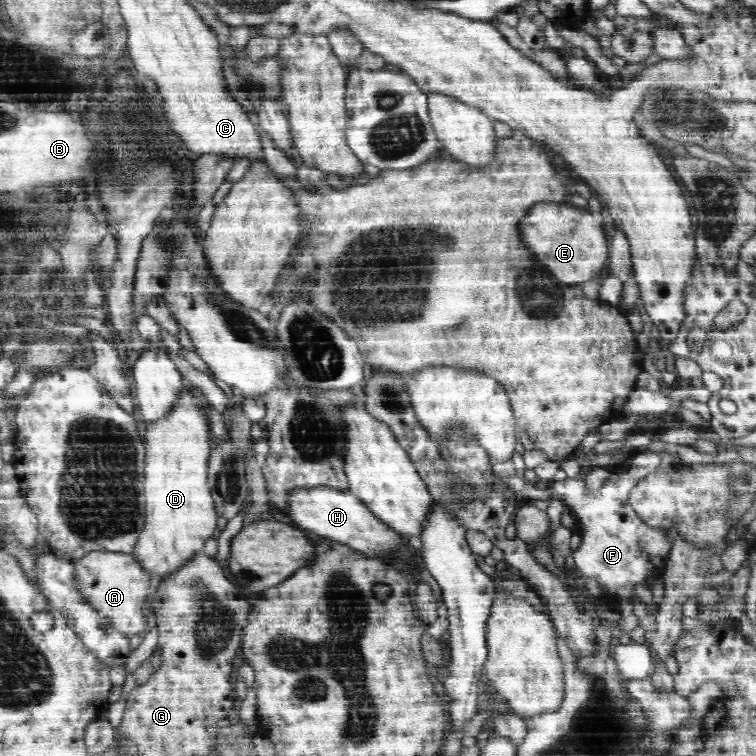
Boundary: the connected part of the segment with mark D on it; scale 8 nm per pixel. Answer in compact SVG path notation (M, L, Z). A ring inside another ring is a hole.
M183 386L182 398L178 400L174 412L154 424L143 422L145 426L144 444L146 460L144 467L143 491L145 494L145 526L140 532L133 552L138 564L146 573L168 577L188 564L196 554L202 552L205 542L212 538L219 520L215 503L208 485L208 459L211 452L208 418L198 407L192 389Z

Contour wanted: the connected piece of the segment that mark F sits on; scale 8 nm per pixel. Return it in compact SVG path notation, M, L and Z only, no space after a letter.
M645 450L638 456L634 454L634 458L630 455L624 458L618 466L618 474L612 472L598 490L588 490L585 482L575 477L553 481L551 487L556 496L562 496L570 504L584 528L582 544L572 552L570 563L584 577L598 580L606 592L618 594L617 604L630 598L636 584L646 582L646 578L649 582L662 579L666 572L666 568L662 568L666 566L670 552L666 532L652 530L655 526L644 524L629 504L629 494L635 484L651 475L658 466L660 454L650 454Z

